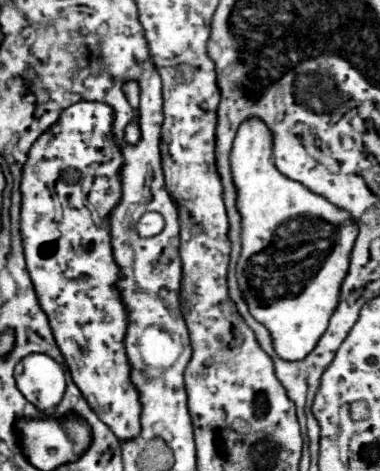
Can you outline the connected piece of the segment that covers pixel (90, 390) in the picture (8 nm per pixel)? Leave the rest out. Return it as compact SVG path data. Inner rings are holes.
M80 101L66 107L60 119L40 135L22 169L20 233L38 303L50 321L72 379L92 411L102 417L116 437L132 439L140 433L141 404L124 357L128 313L116 289L118 267L112 259L106 221L110 209L120 201L118 171L122 161L112 139L112 119L114 113L106 103ZM56 159L62 161L60 173L56 179L46 181L40 165Z

